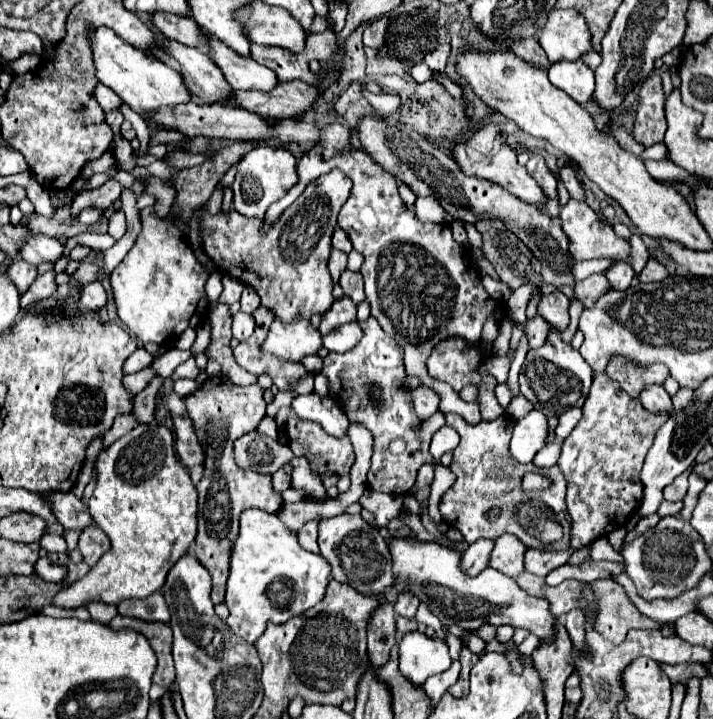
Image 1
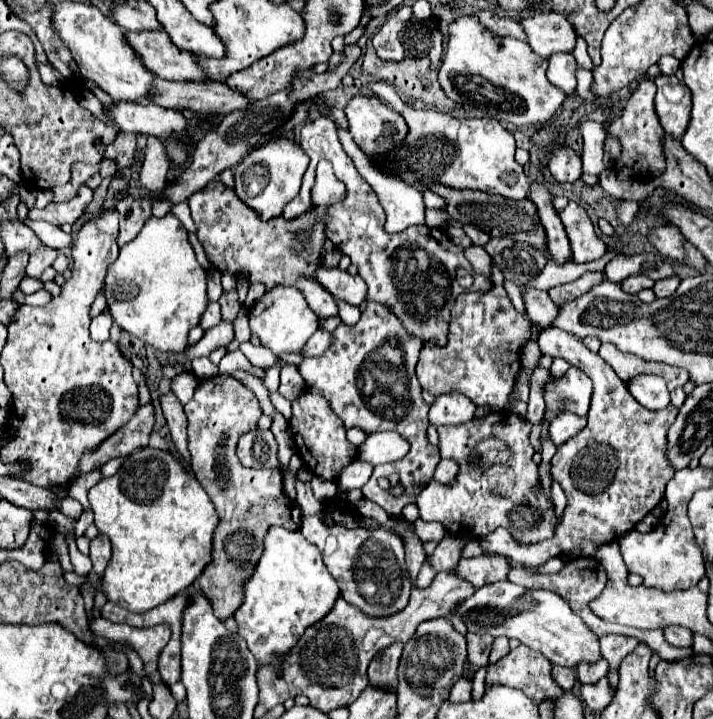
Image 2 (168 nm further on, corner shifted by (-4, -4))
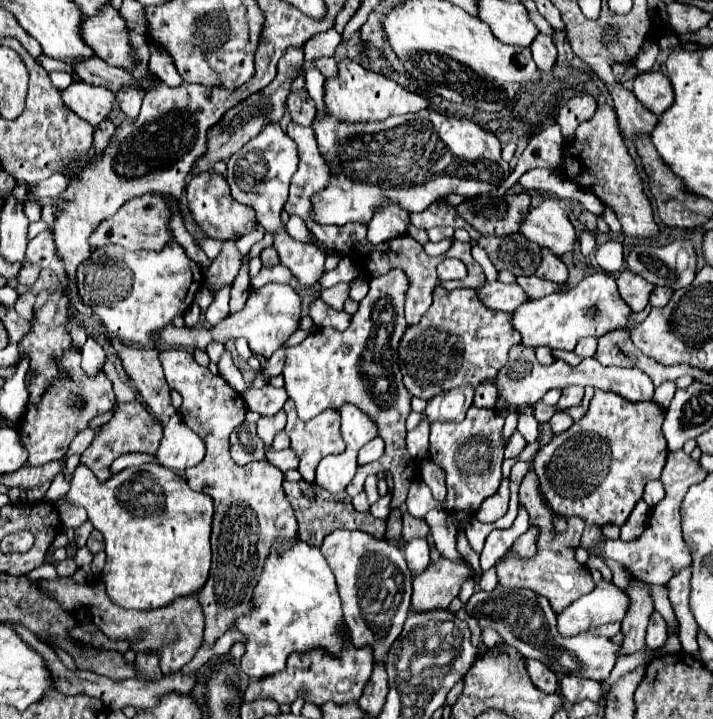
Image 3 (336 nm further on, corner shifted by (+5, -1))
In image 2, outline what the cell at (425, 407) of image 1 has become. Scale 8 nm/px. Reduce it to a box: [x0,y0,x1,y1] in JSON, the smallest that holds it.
[429,392,475,426]

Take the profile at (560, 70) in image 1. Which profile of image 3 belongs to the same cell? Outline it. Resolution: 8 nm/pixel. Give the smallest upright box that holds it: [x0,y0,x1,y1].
[532,33,556,73]

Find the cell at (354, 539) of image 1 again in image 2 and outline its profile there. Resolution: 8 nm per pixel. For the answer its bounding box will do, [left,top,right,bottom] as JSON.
[301,516,411,616]

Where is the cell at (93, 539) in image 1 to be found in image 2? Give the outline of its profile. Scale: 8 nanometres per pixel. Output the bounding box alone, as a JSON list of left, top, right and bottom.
[89,534,111,574]

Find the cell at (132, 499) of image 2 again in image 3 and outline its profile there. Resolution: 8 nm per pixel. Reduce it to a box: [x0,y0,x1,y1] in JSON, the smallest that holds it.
[66,463,212,611]

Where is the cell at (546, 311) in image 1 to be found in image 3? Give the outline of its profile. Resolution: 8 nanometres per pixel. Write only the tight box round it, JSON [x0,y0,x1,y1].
[476,281,526,313]

